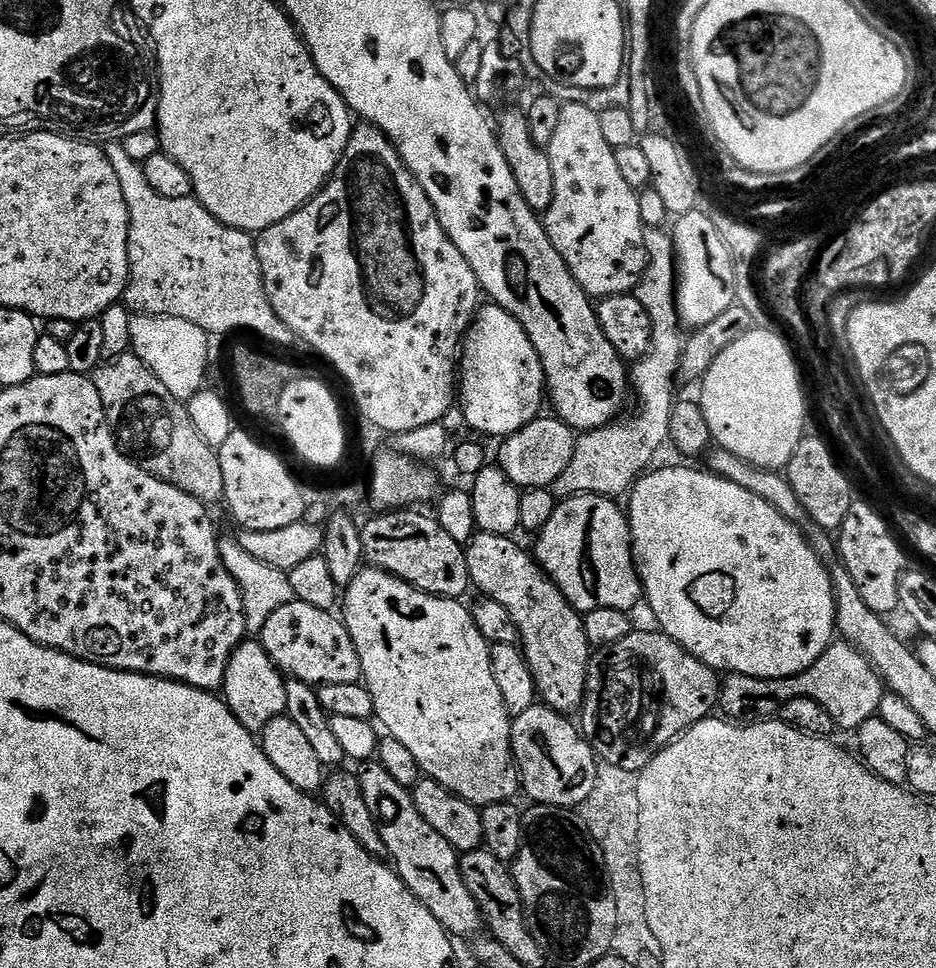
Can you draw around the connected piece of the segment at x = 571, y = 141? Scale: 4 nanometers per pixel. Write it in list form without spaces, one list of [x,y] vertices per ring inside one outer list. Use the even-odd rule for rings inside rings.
[[[565,103],[562,107],[562,118],[558,118],[558,130],[554,133],[554,138],[550,138],[546,149],[550,158],[550,170],[554,170],[554,190],[552,191],[552,201],[548,207],[548,211],[543,213],[542,223],[546,234],[550,238],[550,242],[554,246],[554,250],[558,250],[558,254],[566,262],[566,266],[570,270],[570,274],[582,286],[582,290],[587,292],[589,297],[603,298],[605,296],[623,296],[631,293],[633,289],[639,285],[640,277],[644,274],[644,269],[648,267],[648,252],[644,248],[644,233],[646,231],[642,222],[642,214],[638,210],[638,192],[632,188],[629,183],[622,178],[618,165],[615,162],[616,149],[610,146],[610,142],[606,142],[606,137],[602,134],[602,126],[598,123],[600,114],[594,113],[582,104]]]

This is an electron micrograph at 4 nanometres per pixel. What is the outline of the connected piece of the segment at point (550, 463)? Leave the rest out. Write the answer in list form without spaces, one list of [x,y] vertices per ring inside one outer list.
[[[555,418],[531,420],[525,428],[518,430],[501,443],[504,445],[500,448],[498,467],[506,474],[506,478],[521,490],[551,489],[552,483],[560,477],[562,470],[570,466],[570,458],[574,456],[577,439],[577,433],[560,420]]]

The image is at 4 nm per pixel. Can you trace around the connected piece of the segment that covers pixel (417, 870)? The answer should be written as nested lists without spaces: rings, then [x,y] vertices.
[[[368,762],[359,769],[362,798],[366,798],[366,806],[374,823],[378,826],[378,834],[382,834],[382,842],[386,842],[387,859],[391,867],[396,869],[402,882],[442,922],[449,936],[459,938],[476,938],[484,928],[484,918],[480,914],[478,902],[474,902],[474,894],[466,890],[466,882],[462,882],[460,869],[461,853],[457,852],[418,810],[412,801],[409,789],[398,786],[397,780],[392,777],[378,762]]]

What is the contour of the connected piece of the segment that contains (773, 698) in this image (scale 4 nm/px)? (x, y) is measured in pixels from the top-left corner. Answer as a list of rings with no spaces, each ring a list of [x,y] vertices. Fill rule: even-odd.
[[[833,642],[806,672],[790,678],[759,680],[746,674],[729,672],[720,682],[719,711],[729,721],[738,724],[754,724],[759,720],[779,717],[782,706],[799,696],[809,696],[830,714],[837,729],[857,729],[880,710],[886,685],[876,669],[862,653],[847,642]],[[840,643],[840,644],[839,644]],[[724,712],[725,713],[724,713]]]

